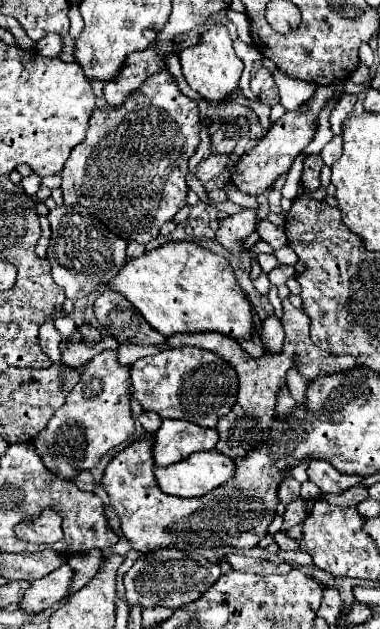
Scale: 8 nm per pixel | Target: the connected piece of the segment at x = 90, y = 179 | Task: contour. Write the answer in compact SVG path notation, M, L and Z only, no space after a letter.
M168 70L152 74L134 94L126 98L122 106L94 110L84 142L72 150L62 170L64 204L84 206L116 236L148 244L158 236L162 224L172 220L174 214L186 204L188 160L198 150L200 128L196 102L178 90L174 76Z

